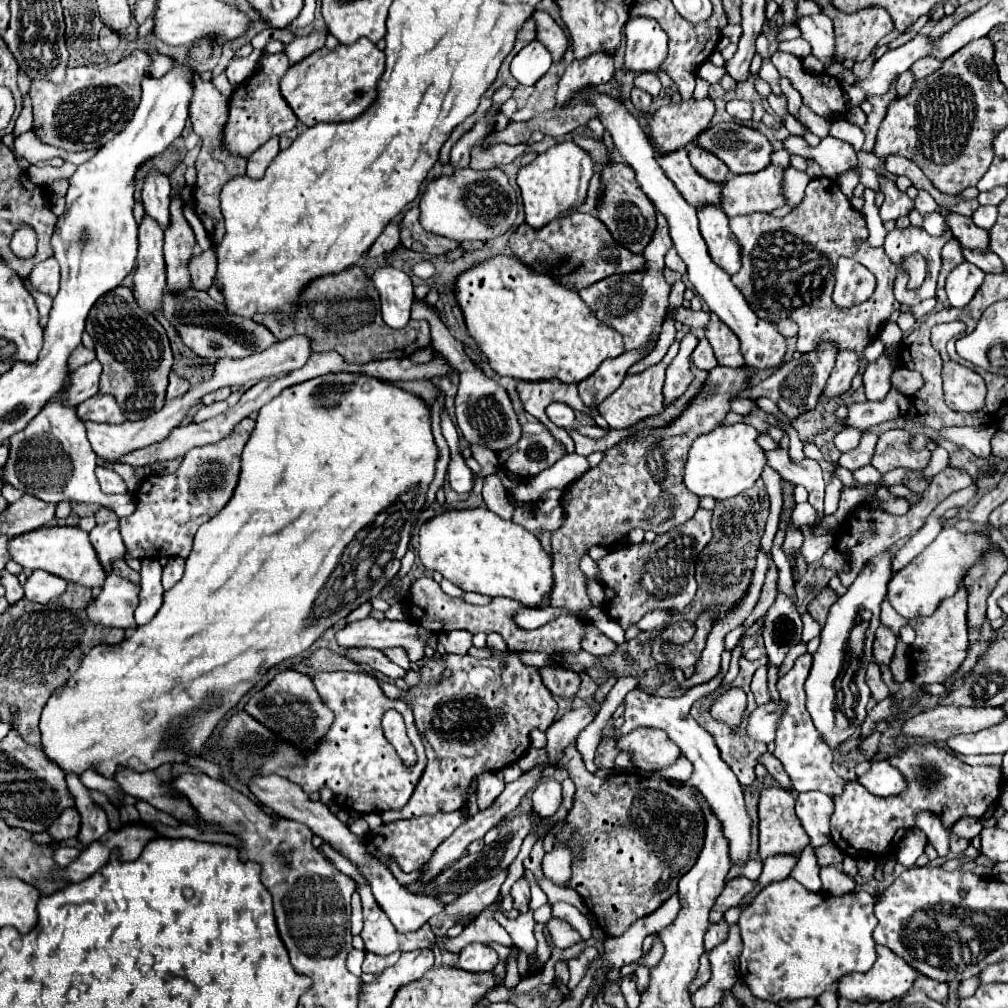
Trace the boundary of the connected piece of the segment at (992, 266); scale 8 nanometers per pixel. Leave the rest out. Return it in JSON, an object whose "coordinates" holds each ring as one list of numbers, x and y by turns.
{"coordinates":[[965,249,965,251,963,251,963,257,965,257,965,261,969,261,969,263,977,265,979,269,983,269,985,273,993,273,993,275,1003,275,1003,273,1007,273,1001,257,997,257,993,251,975,253,975,251]]}

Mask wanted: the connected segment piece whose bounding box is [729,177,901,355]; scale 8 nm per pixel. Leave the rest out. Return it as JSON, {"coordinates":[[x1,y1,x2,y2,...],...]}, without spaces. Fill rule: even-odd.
{"coordinates":[[827,177,811,179,803,201,785,217,775,219,765,213,755,213,729,219,729,227,741,245,741,269,733,275,733,283,741,287,741,293,757,317,769,323,789,317,799,325,799,353,811,351,823,341,833,341,837,349,855,349,863,355,865,345,877,337,881,323,901,307,893,297,897,265,883,249,873,249,867,243,869,233,863,215,849,205,849,199,837,183],[841,255,857,259,877,277,875,293,865,301,865,309,845,311,831,299,835,265]]}

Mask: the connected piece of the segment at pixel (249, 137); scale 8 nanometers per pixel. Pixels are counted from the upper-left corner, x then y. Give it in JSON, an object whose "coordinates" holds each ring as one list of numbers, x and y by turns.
{"coordinates":[[285,53,275,55,263,55,261,65,255,69,253,75,249,75,237,89,231,93,231,115,227,121,227,131,223,131,221,145,231,155,249,157,255,149,259,149,267,139,275,135,283,135,289,129,295,127,297,117,293,115,291,107,283,99,279,91,279,83,289,69,289,59]]}

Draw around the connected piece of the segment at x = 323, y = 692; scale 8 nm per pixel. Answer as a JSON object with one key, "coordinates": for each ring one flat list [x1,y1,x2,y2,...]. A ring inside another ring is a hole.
{"coordinates":[[331,671,317,673,313,685,321,701,333,711,335,719,329,731,319,739,315,751,299,749,297,745,283,741,269,727,259,723,247,711,237,711,231,715,223,727,219,741,213,749,219,749,219,755,231,767,231,773,241,785,249,785,255,777,265,777,277,773,297,783,307,795,319,793,321,789,331,789,335,803,345,811,381,813,387,809,401,809,407,805,421,771,425,769,425,751,419,737,419,731,413,723,413,709,403,699,389,699,375,677,367,673,349,673,349,671],[387,709,397,709,403,713,407,735,415,747,417,763,407,767,393,745,383,737,381,717]]}

